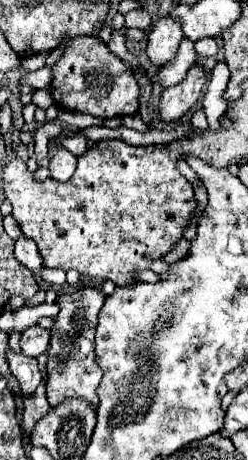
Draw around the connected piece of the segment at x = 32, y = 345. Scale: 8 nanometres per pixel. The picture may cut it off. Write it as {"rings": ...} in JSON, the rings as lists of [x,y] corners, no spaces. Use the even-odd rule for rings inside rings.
{"rings":[[[31,326],[23,332],[23,336],[19,340],[21,354],[25,354],[29,358],[37,358],[39,354],[43,354],[47,350],[47,342],[49,342],[49,330]]]}

